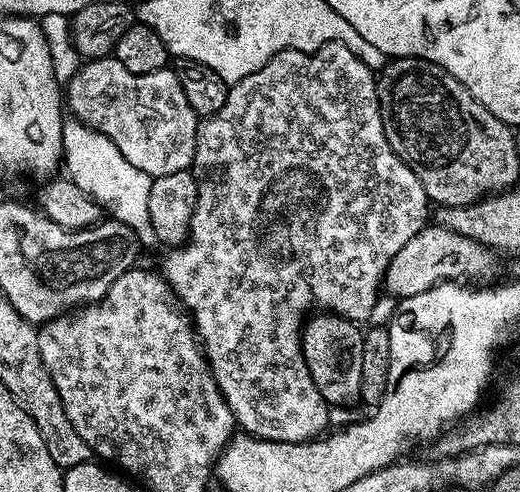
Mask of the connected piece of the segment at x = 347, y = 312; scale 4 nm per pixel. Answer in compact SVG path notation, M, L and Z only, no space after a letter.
M331 41L328 45L323 45L320 49L315 49L311 53L306 53L300 49L286 49L277 55L273 55L273 59L269 59L269 63L265 63L265 67L253 71L253 75L249 75L245 79L234 82L227 90L225 107L221 107L221 111L217 111L200 124L199 138L197 139L197 147L195 148L193 172L198 180L199 186L197 187L197 203L195 204L193 219L191 220L191 231L187 235L186 243L164 252L167 254L163 257L161 276L163 280L171 286L171 291L175 294L179 304L182 305L184 310L189 314L193 322L193 328L201 342L201 348L203 352L207 354L207 364L210 365L213 379L221 391L223 403L229 407L229 411L234 415L236 426L238 426L242 432L250 433L252 437L262 437L265 441L316 440L328 432L329 422L327 419L327 411L329 406L325 399L321 399L321 391L317 391L317 383L313 383L313 375L309 375L309 367L305 363L305 355L303 354L303 326L309 314L312 311L326 311L335 313L338 317L344 317L356 323L366 322L373 311L373 303L381 295L383 276L387 273L387 268L393 259L393 255L397 255L397 251L401 251L401 247L405 247L405 243L409 243L409 239L413 239L413 235L417 235L421 232L429 221L429 218L427 218L429 202L427 200L425 187L421 187L421 179L417 179L417 175L413 175L413 171L389 147L389 139L385 139L383 120L381 119L381 111L379 110L379 86L377 84L376 74L360 57L353 55L353 51L349 51L349 47L345 47L340 41Z

